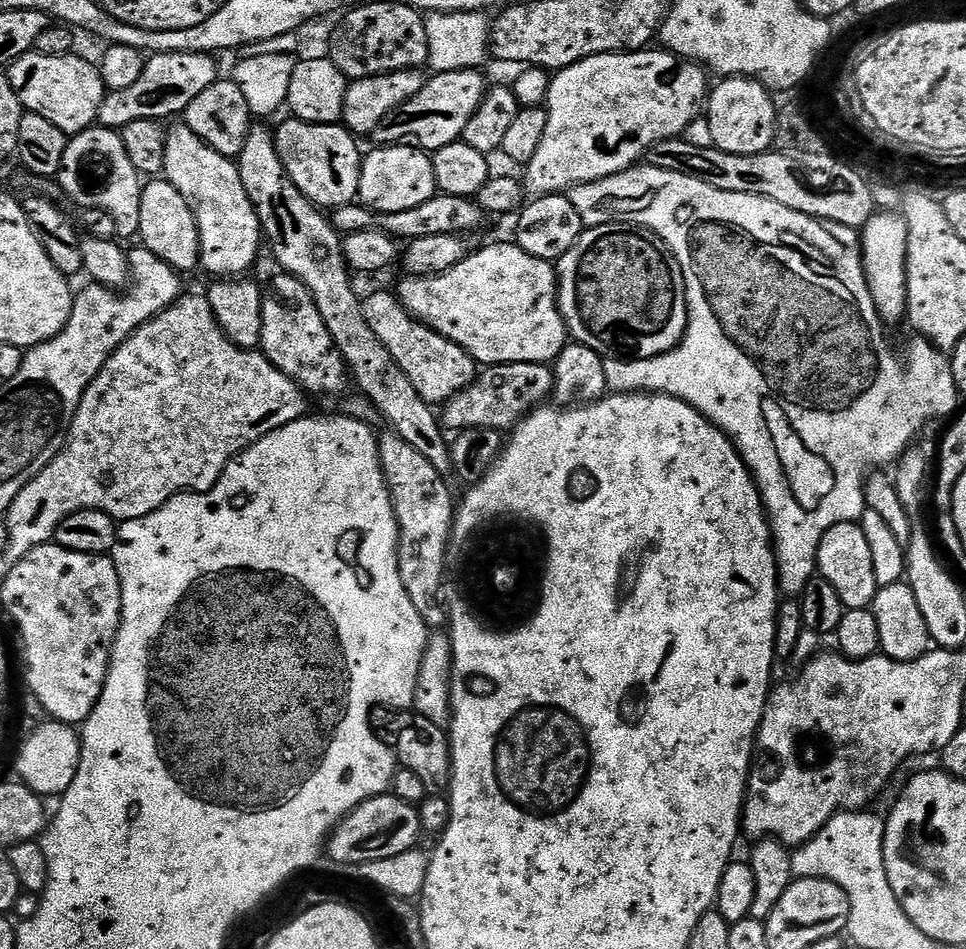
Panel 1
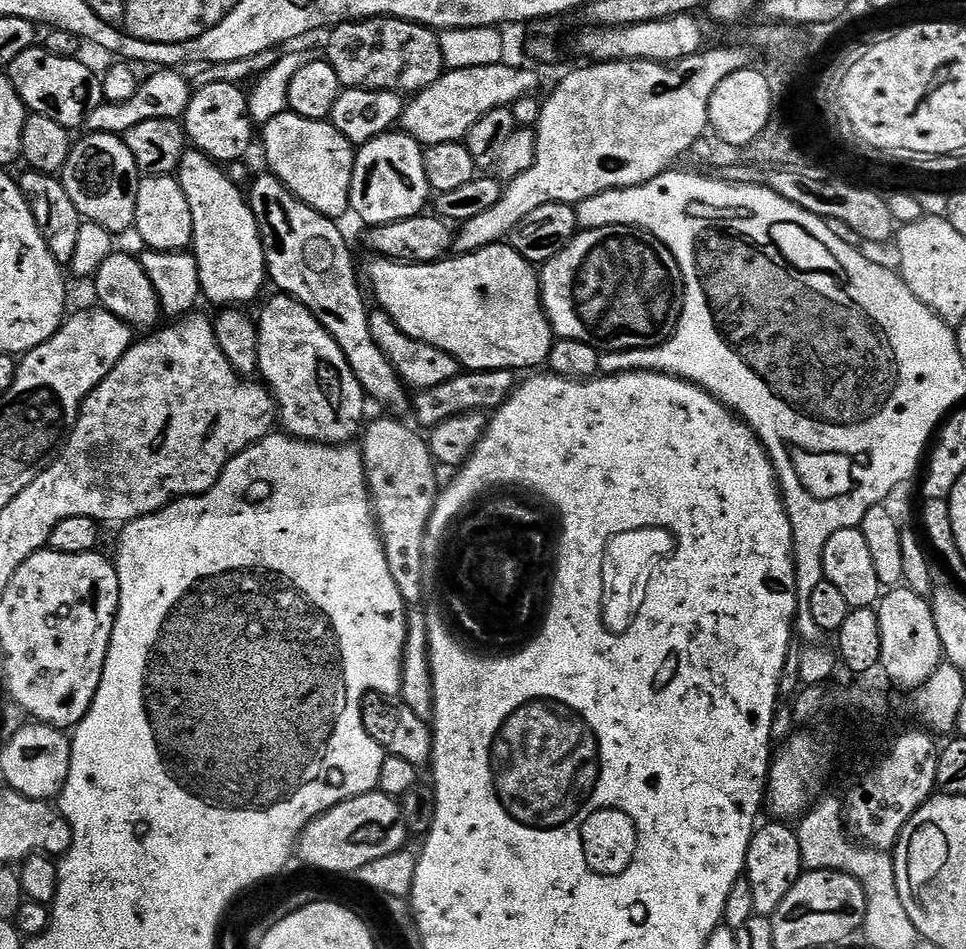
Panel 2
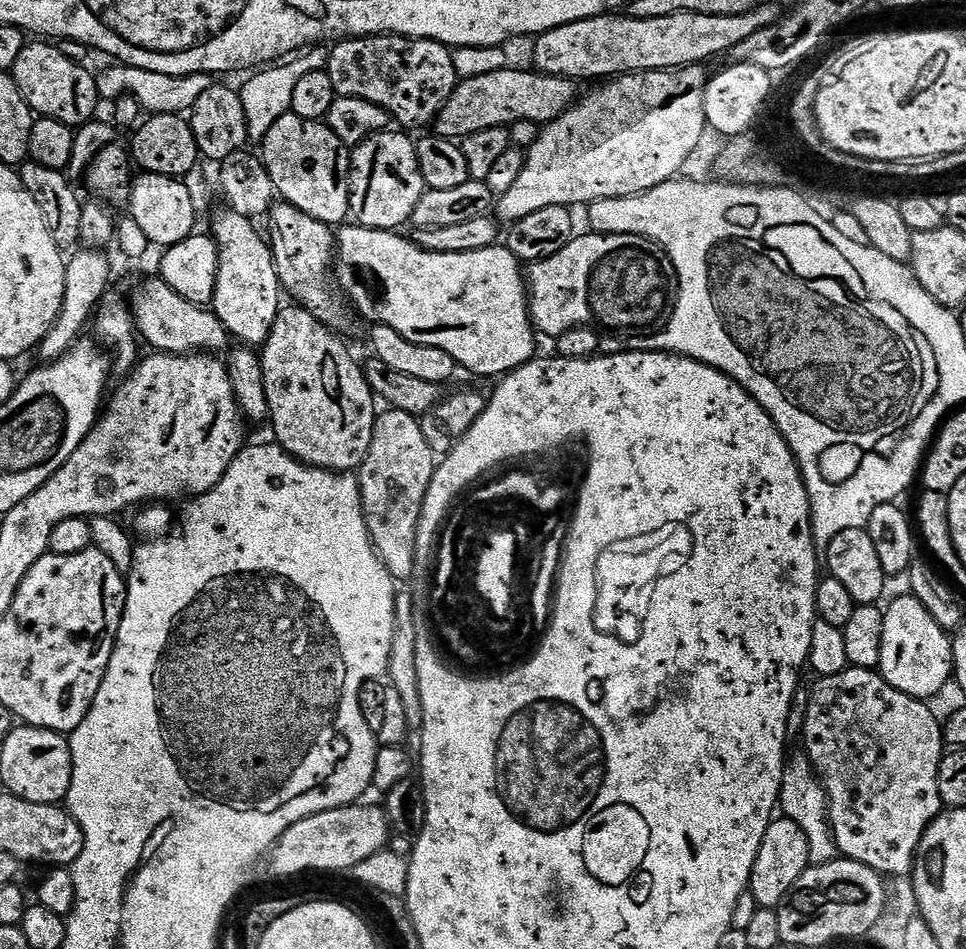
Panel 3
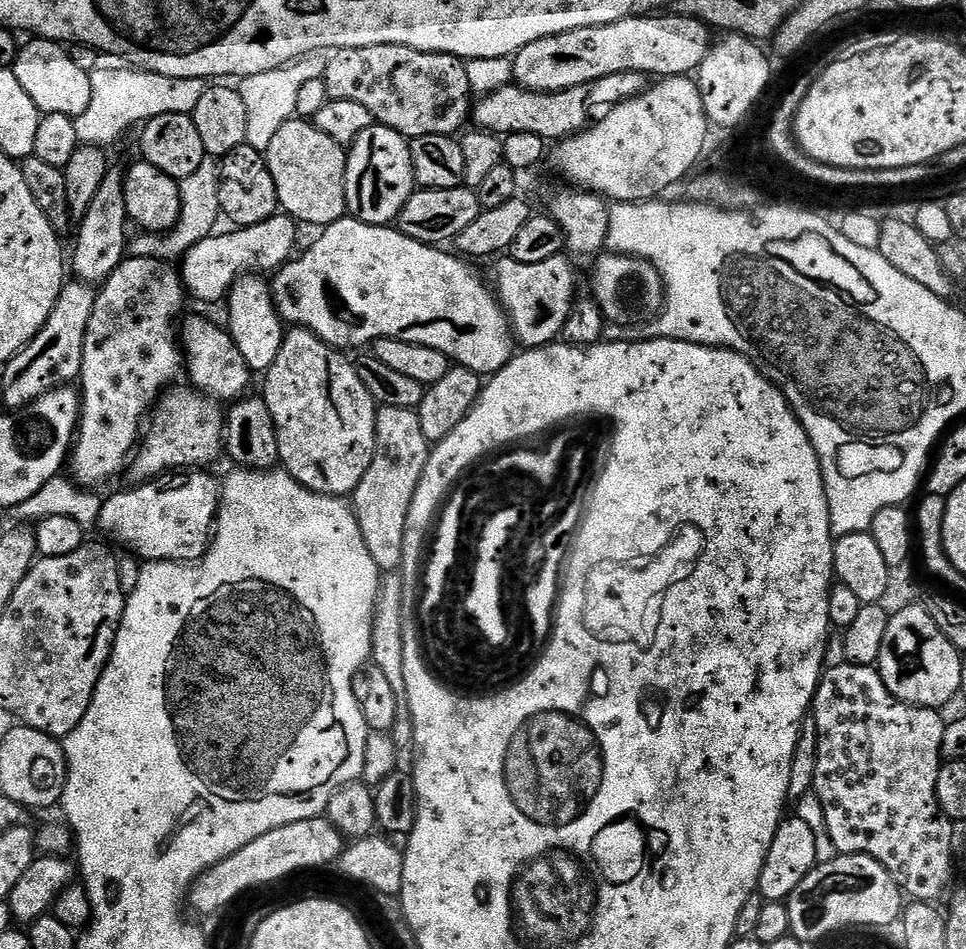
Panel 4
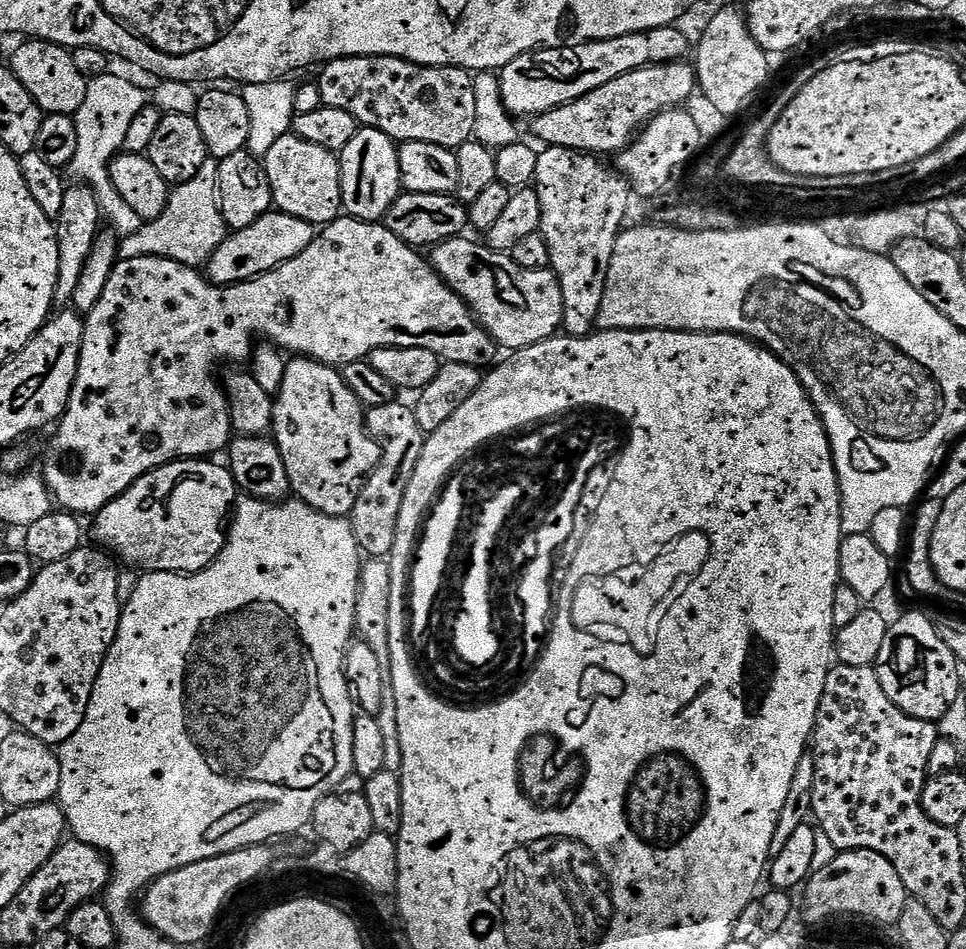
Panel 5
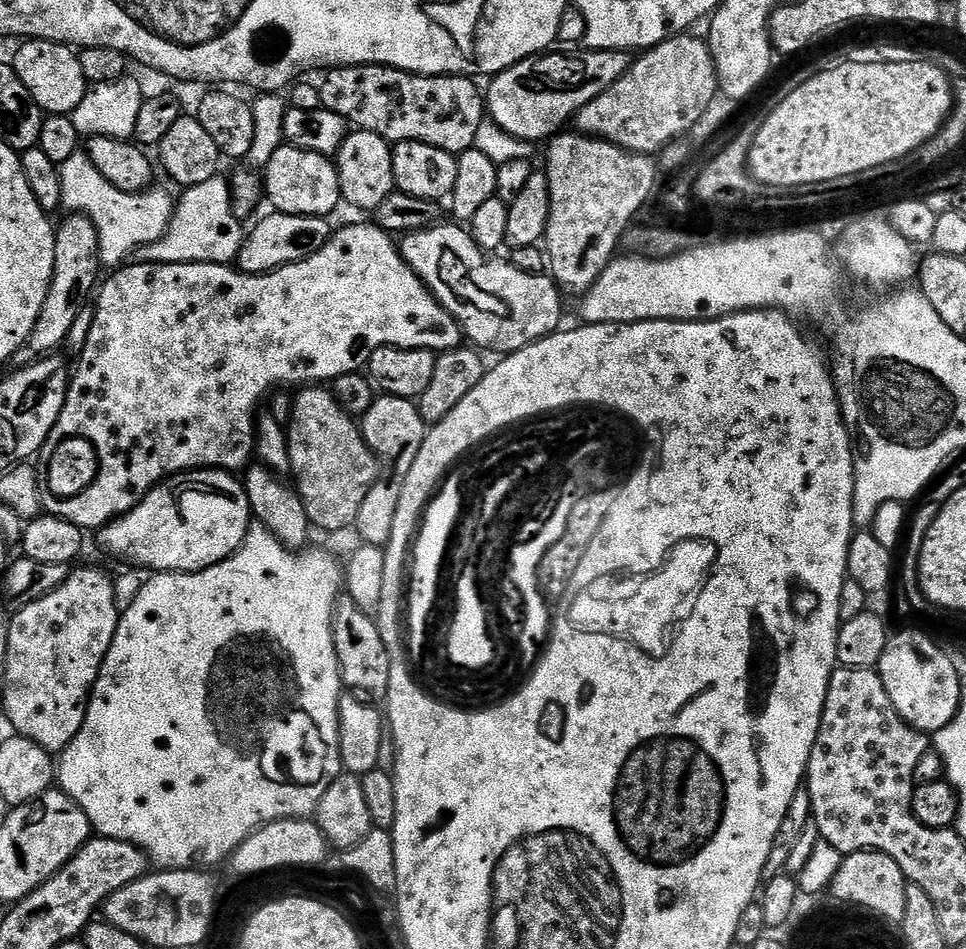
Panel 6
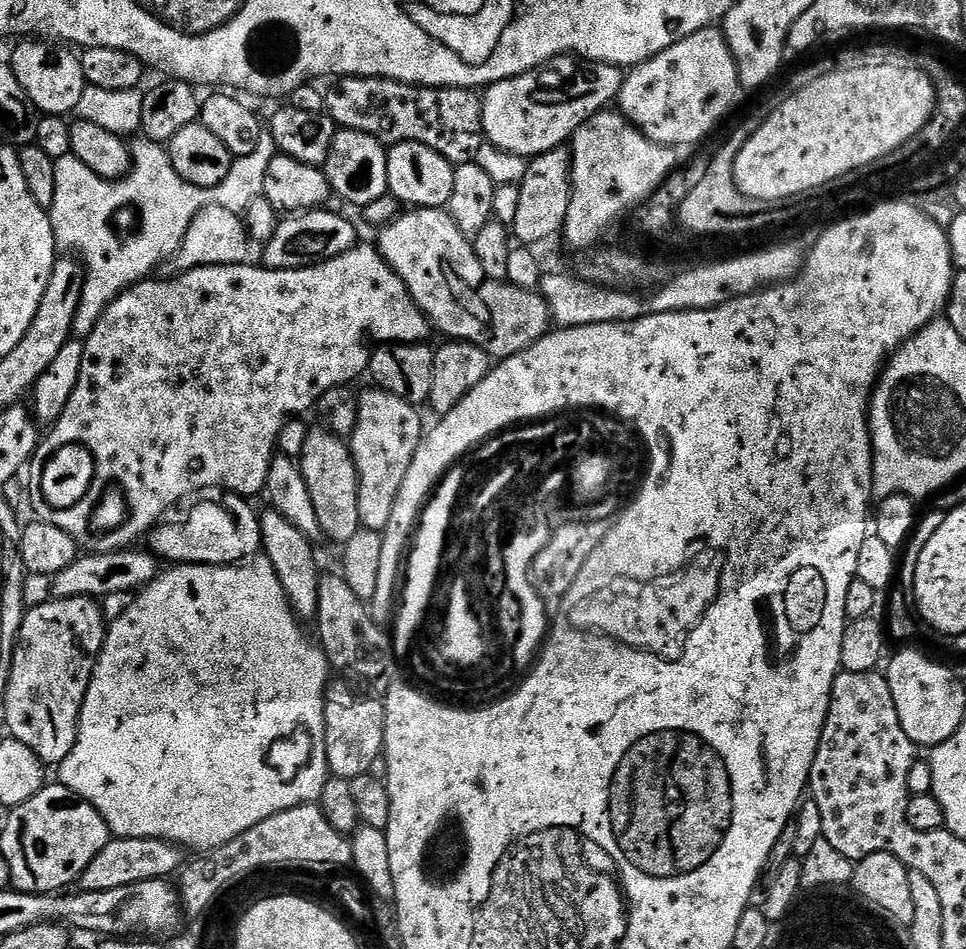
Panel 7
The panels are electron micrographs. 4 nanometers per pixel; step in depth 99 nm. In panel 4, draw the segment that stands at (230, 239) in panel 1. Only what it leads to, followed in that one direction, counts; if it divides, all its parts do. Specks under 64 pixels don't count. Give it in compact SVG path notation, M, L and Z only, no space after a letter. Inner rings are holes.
M249 273L234 282L226 297L228 321L226 327L233 342L238 346L246 366L256 374L266 372L274 364L284 341L286 326L273 302L269 281L257 273Z

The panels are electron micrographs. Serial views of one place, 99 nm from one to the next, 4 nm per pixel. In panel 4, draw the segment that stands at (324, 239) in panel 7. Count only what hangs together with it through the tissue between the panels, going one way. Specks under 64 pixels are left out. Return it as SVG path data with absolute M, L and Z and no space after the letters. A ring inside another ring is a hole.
M275 214L249 228L237 227L230 232L221 231L202 238L198 246L190 246L182 261L182 279L187 295L191 299L193 296L196 300L205 300L208 304L216 304L219 300L221 303L241 276L248 273L268 274L283 268L297 251L296 228L297 221L291 216Z

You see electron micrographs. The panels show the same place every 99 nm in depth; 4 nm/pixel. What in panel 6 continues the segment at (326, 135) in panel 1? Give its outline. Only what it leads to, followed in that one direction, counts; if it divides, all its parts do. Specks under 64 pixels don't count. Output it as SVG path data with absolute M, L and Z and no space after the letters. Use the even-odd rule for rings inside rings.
M287 142L274 150L270 162L263 169L262 181L266 200L273 204L271 207L277 212L328 218L342 204L340 175L335 163L327 156L296 148Z

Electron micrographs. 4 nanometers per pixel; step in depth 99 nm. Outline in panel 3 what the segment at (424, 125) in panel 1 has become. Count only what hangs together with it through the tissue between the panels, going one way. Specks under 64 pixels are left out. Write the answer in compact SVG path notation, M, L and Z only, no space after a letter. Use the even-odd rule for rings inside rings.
M509 66L502 70L494 70L490 74L478 74L469 80L461 79L448 101L442 105L434 117L435 135L444 136L447 140L459 141L470 134L478 134L478 130L508 128L514 122L523 120L543 126L554 122L566 109L571 108L581 95L581 85L575 80L525 68Z

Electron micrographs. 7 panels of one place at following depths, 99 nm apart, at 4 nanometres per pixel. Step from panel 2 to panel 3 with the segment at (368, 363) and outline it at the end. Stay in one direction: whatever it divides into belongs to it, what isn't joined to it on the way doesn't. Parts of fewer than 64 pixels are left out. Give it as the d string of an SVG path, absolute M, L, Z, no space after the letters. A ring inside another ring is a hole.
M287 202L273 203L267 213L267 220L266 240L271 245L281 289L285 293L292 292L293 298L296 299L293 301L299 307L314 314L314 318L321 320L333 332L344 334L348 328L349 309L330 283L330 273L333 271L336 255L336 237L333 229L329 225L310 218L310 214L298 210Z

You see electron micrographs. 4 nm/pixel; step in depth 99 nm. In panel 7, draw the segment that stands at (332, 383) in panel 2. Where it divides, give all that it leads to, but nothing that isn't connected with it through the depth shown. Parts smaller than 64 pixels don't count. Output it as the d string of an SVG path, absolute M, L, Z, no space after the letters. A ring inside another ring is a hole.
M313 427L309 431L302 446L302 452L298 457L298 463L302 470L302 478L306 478L306 486L310 486L310 499L314 502L314 510L318 514L318 526L321 533L332 540L337 540L337 545L343 546L354 538L354 534L360 532L360 519L358 518L358 486L360 479L356 473L356 463L352 457L352 449L347 439L341 438L327 427Z

